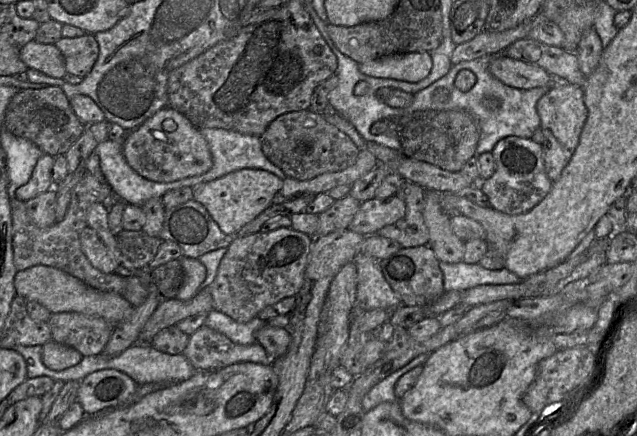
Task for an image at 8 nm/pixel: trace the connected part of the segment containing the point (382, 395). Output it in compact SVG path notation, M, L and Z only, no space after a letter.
M422 354L414 358L404 367L400 368L378 384L376 384L364 397L362 407L365 412L383 402L399 402L395 395L395 386L399 379L419 365L423 365L429 354Z

